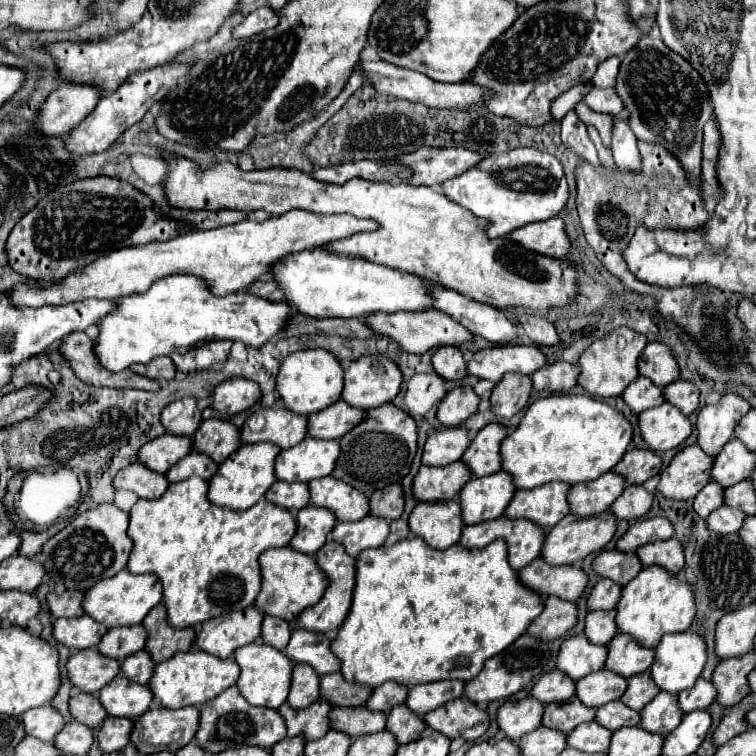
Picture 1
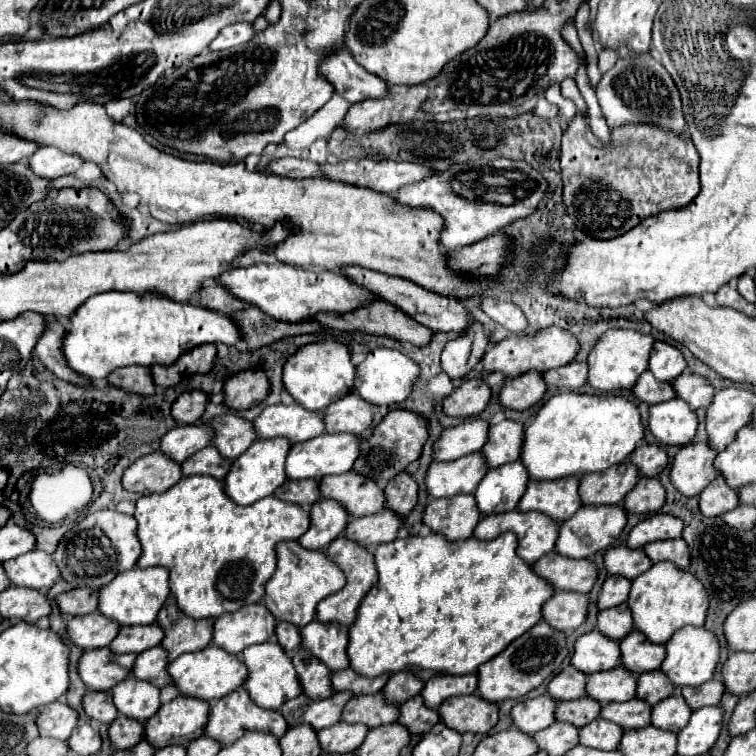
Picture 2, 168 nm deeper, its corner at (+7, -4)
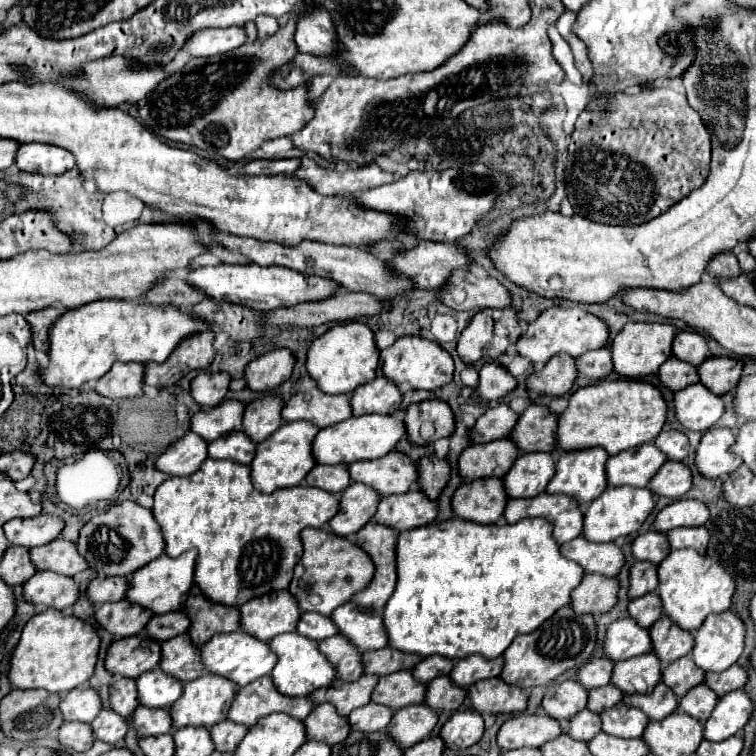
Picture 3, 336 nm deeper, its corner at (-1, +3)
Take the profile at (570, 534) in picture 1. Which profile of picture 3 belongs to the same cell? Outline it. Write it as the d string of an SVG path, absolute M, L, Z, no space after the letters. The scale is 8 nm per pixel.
M608 487L586 509L582 537L586 541L592 541L592 543L606 543L606 541L614 541L618 537L624 537L628 533L638 531L652 509L654 509L654 495L646 487L644 489L636 489L636 487Z

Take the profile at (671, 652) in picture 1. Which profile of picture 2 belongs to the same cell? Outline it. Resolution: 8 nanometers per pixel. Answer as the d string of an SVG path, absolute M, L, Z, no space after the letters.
M686 626L682 630L678 630L668 642L666 642L666 650L668 656L662 662L660 670L678 686L700 686L704 682L708 682L714 676L714 670L720 662L720 642L714 636L714 632L710 632L704 626Z

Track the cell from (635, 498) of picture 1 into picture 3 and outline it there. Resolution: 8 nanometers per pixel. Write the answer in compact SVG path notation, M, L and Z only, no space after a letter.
M666 461L650 479L648 489L658 497L680 499L692 485L692 473L678 461Z

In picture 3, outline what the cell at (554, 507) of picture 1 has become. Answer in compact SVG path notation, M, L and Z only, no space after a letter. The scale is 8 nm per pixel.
M584 449L580 453L562 453L556 461L556 473L546 485L550 495L566 495L578 507L588 507L604 489L604 463L608 453L602 449Z

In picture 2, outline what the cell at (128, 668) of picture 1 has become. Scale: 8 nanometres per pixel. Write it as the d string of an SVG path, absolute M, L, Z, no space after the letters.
M156 646L156 648L150 648L150 650L144 650L136 664L134 664L134 676L138 680L146 680L158 688L164 688L164 686L174 686L174 680L170 678L168 674L168 652L162 648L162 646Z

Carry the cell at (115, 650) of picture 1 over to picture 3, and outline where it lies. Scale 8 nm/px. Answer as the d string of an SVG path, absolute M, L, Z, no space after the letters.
M174 611L174 613L164 613L164 615L152 615L148 625L144 627L144 633L154 637L156 641L166 641L172 639L174 635L186 633L190 621L184 611Z

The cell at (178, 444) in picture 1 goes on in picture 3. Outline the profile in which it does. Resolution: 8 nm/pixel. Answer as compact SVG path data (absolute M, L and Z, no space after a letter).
M222 401L216 407L202 409L190 419L190 431L194 431L204 441L214 441L222 435L242 429L242 411L240 401Z

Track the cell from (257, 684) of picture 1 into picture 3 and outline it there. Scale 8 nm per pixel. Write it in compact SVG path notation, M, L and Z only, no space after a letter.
M282 633L282 635L274 637L268 645L278 655L278 663L274 665L270 677L282 695L308 697L312 691L316 691L320 687L328 687L332 683L332 679L336 677L336 669L318 651L316 641L310 641L298 633Z

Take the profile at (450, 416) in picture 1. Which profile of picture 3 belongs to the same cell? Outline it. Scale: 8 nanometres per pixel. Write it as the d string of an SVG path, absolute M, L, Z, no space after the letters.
M484 363L480 369L480 379L474 389L474 397L480 401L496 401L504 399L510 391L514 391L516 379L498 363Z

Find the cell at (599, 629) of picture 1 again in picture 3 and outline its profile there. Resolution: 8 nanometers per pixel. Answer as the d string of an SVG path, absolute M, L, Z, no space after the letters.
M646 593L638 599L632 599L628 603L628 615L644 629L648 629L654 621L658 621L662 617L662 607L660 607L660 599L658 593Z

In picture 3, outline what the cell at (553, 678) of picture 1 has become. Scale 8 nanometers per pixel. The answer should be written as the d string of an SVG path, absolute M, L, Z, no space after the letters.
M606 657L602 659L592 659L586 665L582 665L576 673L576 681L586 687L586 689L594 689L594 687L602 687L610 683L610 675L612 675L612 667L614 663Z

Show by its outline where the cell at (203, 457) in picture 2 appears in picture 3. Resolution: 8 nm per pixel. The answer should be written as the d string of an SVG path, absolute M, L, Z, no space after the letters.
M242 431L224 435L208 443L208 457L230 459L240 465L250 465L250 461L254 459L254 451L256 451L256 445Z

